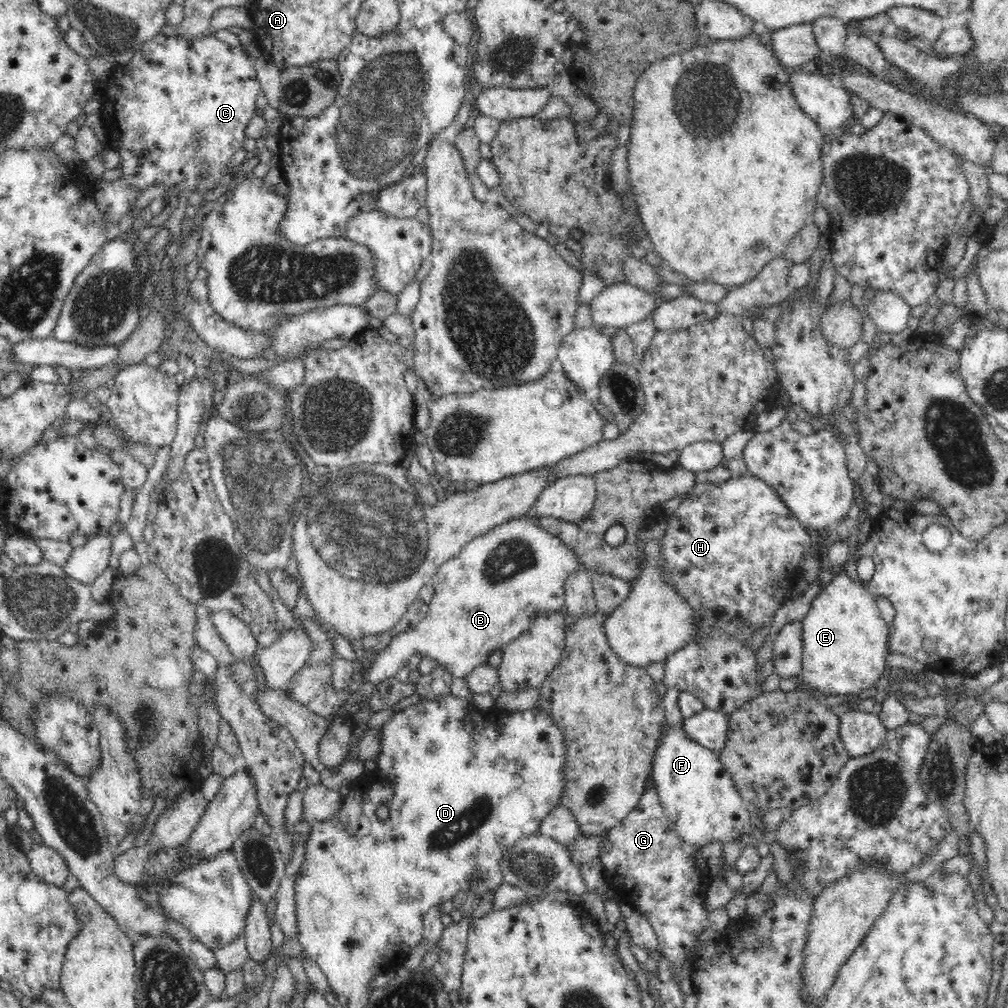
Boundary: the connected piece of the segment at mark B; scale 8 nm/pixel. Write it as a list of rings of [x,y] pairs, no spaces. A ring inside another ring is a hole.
[[[526,516],[496,526],[487,534],[468,542],[458,556],[438,568],[431,582],[434,594],[427,604],[426,618],[418,624],[418,628],[394,636],[388,646],[377,653],[367,680],[377,685],[382,680],[394,678],[414,654],[437,660],[453,677],[467,678],[473,668],[486,663],[494,650],[502,651],[507,644],[525,634],[537,616],[560,610],[564,606],[564,584],[580,566],[577,555],[558,535],[547,532]]]

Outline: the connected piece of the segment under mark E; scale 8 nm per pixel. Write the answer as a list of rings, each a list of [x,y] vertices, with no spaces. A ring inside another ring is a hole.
[[[839,571],[833,579],[823,586],[811,602],[807,616],[803,620],[802,672],[800,678],[812,689],[818,689],[830,695],[866,695],[873,691],[874,685],[886,673],[888,654],[888,635],[890,626],[880,616],[876,597],[858,584],[846,572]]]

